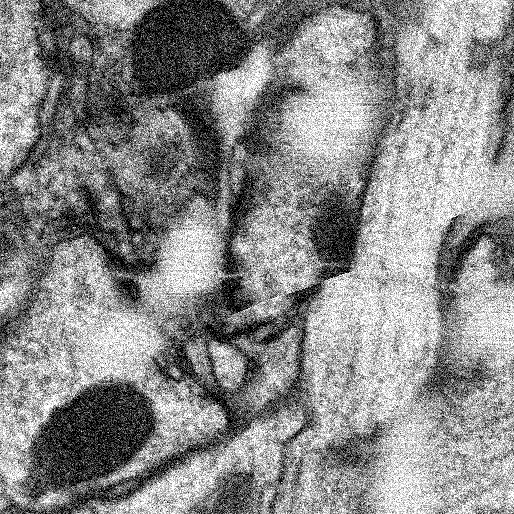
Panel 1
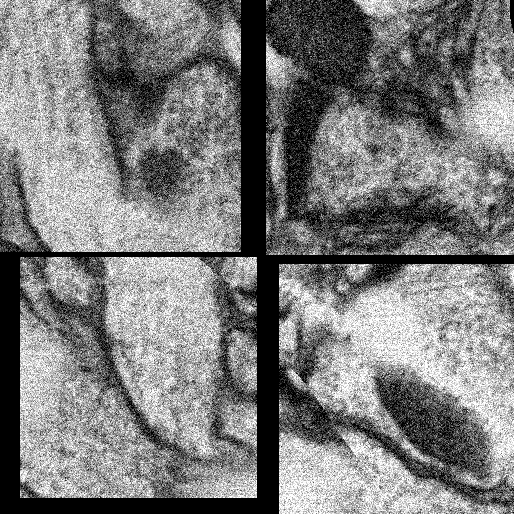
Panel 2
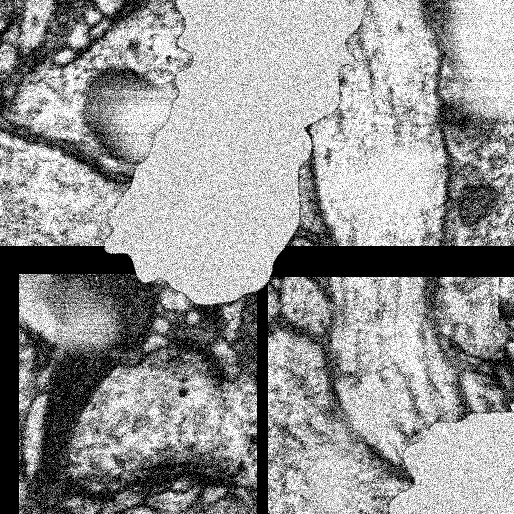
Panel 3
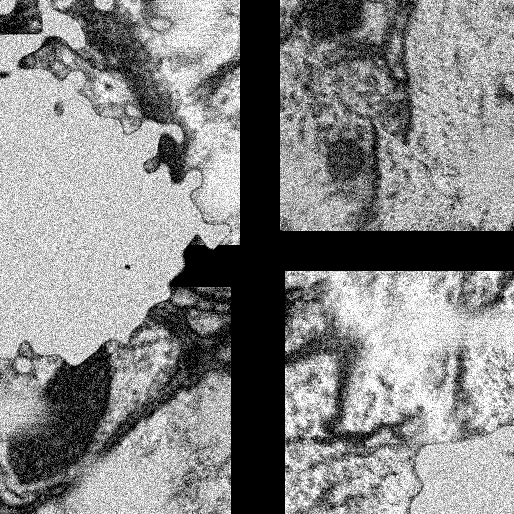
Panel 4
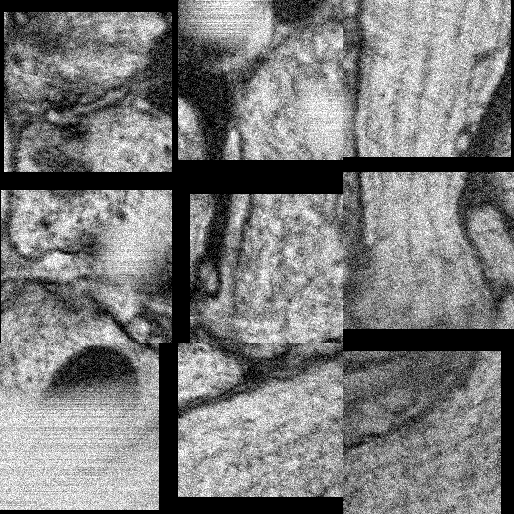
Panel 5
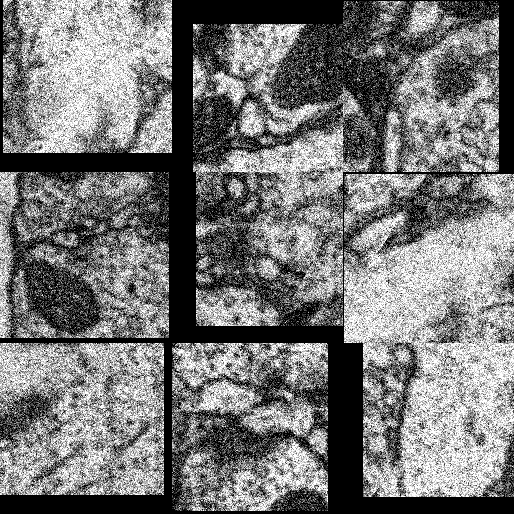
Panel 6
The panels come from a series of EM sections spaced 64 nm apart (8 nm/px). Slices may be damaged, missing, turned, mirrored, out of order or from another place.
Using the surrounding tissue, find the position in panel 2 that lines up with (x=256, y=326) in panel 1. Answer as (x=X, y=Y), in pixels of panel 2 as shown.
(x=250, y=291)

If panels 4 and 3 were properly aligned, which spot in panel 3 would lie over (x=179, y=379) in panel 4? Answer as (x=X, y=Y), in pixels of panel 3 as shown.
(x=5, y=117)

